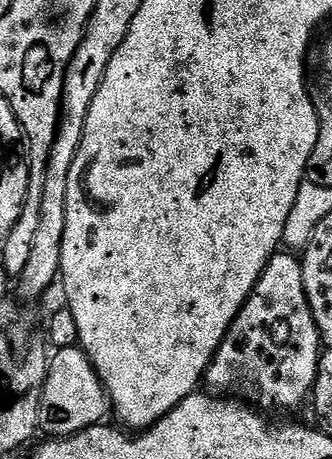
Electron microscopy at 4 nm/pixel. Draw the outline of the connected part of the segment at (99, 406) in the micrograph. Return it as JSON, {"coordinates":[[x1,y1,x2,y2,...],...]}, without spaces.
{"coordinates":[[61,348,51,353,48,373,40,403,41,433,48,438,73,436,96,424,105,423,110,412,110,401,104,383,98,378,90,358,83,348]]}

